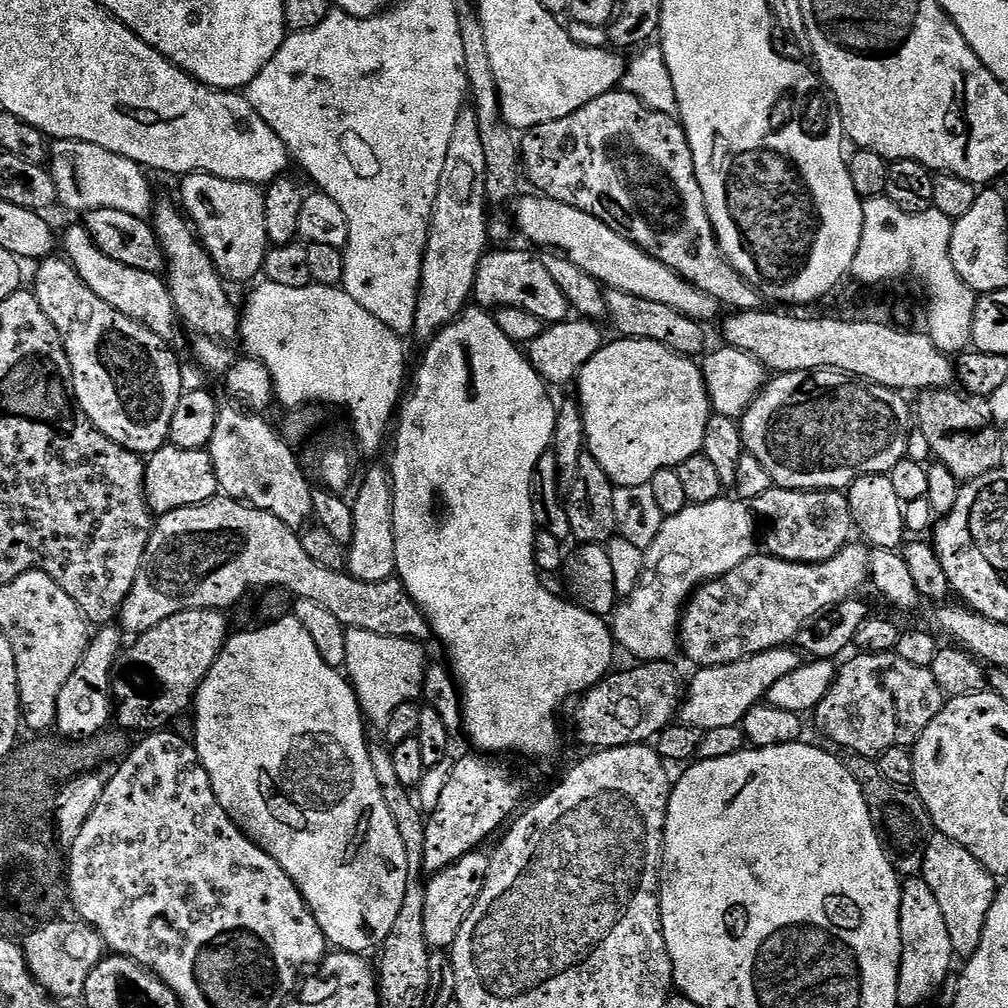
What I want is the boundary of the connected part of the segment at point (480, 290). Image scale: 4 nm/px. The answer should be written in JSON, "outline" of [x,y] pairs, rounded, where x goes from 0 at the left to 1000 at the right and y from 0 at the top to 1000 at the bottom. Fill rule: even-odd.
{"outline":[[[496,246],[481,250],[476,262],[472,265],[472,279],[468,285],[471,301],[477,307],[491,308],[514,304],[514,308],[522,308],[539,317],[541,322],[558,321],[564,316],[565,307],[562,292],[554,288],[550,276],[546,276],[546,268],[542,268],[539,257],[535,253],[527,254],[516,246]]]}

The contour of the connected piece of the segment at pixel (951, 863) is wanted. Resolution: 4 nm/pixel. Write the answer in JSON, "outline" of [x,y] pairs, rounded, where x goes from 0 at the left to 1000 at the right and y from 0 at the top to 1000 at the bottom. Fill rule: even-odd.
{"outline":[[[932,827],[922,828],[921,838],[917,840],[915,864],[919,879],[923,879],[923,887],[931,891],[938,923],[942,923],[945,945],[953,950],[964,948],[970,942],[970,935],[974,935],[974,923],[988,890],[989,870],[982,868],[962,843]]]}

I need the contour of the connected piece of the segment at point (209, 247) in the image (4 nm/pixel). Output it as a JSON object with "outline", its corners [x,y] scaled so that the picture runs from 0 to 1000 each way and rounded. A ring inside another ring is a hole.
{"outline":[[[188,171],[182,179],[179,187],[182,209],[218,273],[226,280],[253,279],[253,274],[259,273],[268,245],[261,189],[252,183],[216,177],[203,171]]]}

